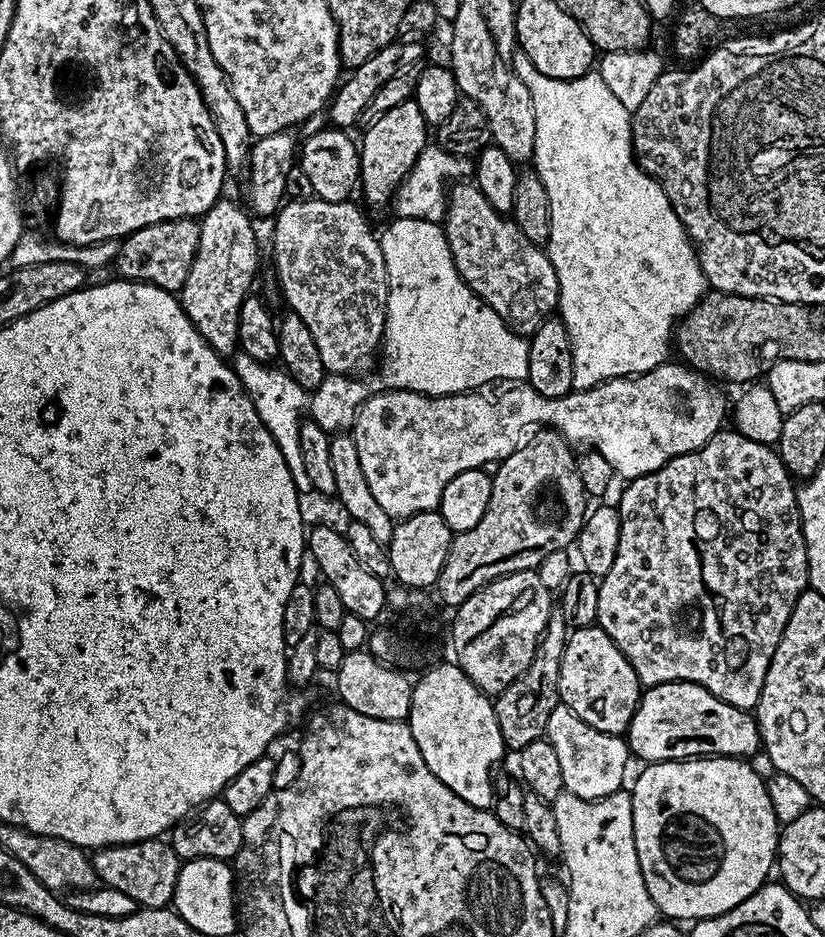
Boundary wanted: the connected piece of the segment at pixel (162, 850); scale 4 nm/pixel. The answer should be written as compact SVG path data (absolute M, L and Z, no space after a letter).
M164 838L113 844L110 848L99 849L92 856L97 881L101 885L109 884L114 891L129 896L136 903L133 905L140 908L166 908L171 905L181 863L171 843Z

